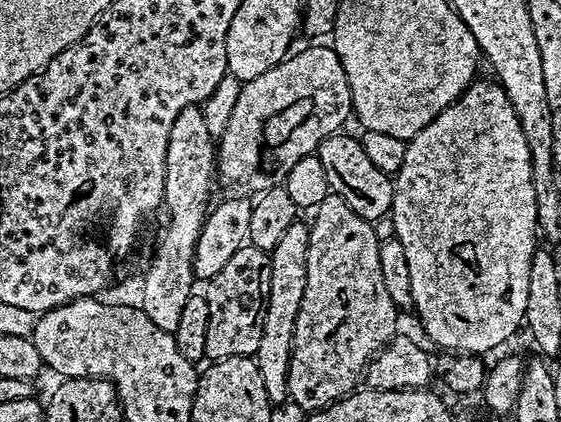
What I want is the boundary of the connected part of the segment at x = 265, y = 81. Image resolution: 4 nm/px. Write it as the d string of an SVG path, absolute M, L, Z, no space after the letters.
M333 46L306 47L287 54L282 62L272 69L260 73L260 77L242 83L236 105L233 106L228 123L216 143L216 171L230 183L254 183L261 175L273 171L285 173L300 161L300 157L315 154L329 135L339 134L342 127L342 103L349 100L350 86L340 65L340 57Z

